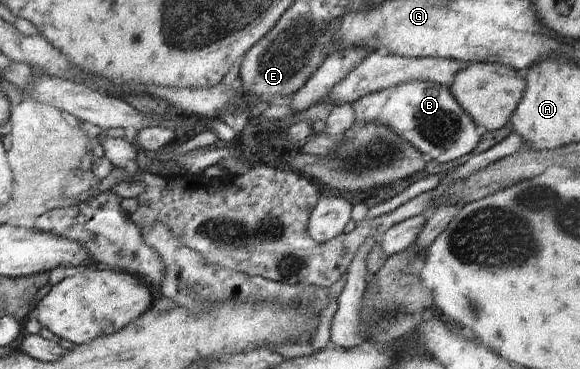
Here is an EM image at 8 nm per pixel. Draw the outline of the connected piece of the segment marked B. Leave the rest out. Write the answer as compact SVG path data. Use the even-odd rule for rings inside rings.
M418 80L401 83L360 98L352 103L352 107L355 121L378 120L381 126L410 142L425 158L439 164L468 155L482 136L481 129L456 101L449 88L436 82Z

